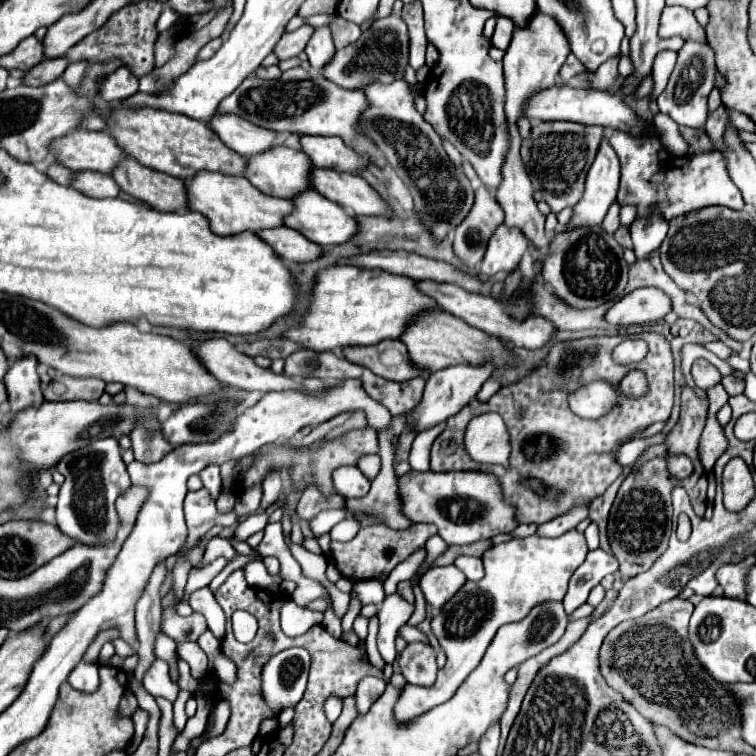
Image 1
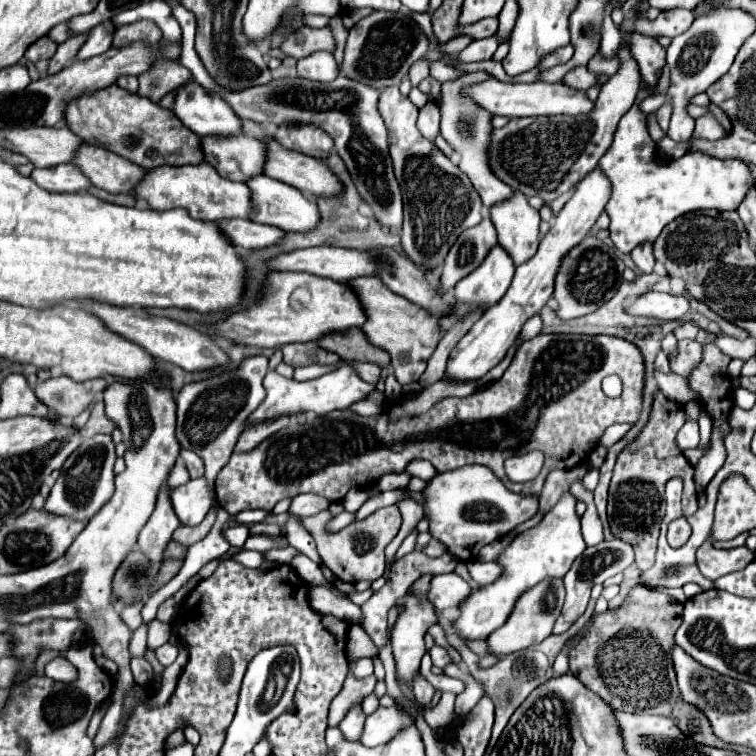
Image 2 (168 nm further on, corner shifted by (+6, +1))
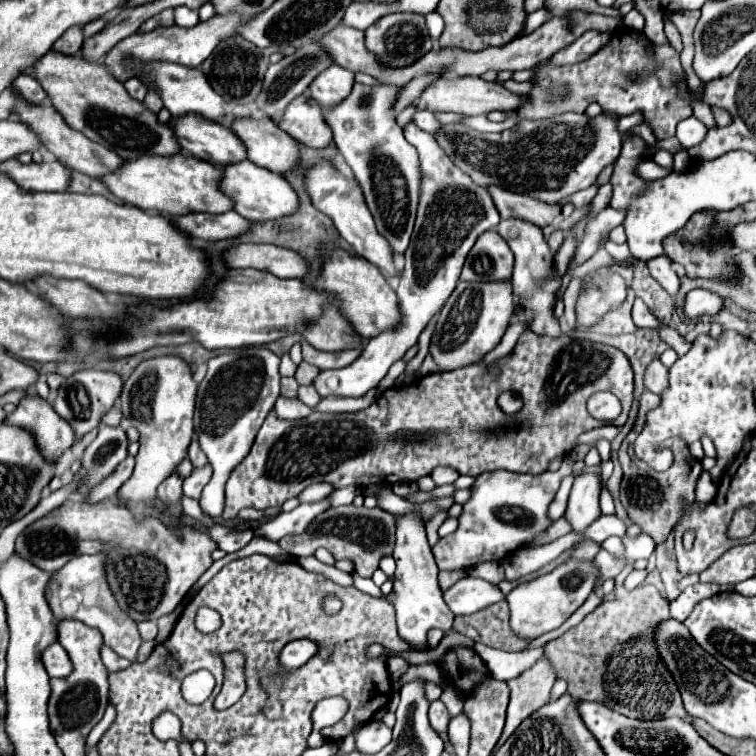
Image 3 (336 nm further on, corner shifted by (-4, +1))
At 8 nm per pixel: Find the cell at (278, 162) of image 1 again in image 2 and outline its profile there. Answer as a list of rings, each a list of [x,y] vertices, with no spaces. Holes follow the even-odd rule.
[[[238,133],[234,137],[222,137],[222,135],[214,135],[214,137],[200,137],[200,149],[204,151],[204,161],[210,163],[222,177],[230,179],[230,181],[246,181],[252,175],[260,175],[262,167],[264,167],[264,143],[248,137],[244,133]]]

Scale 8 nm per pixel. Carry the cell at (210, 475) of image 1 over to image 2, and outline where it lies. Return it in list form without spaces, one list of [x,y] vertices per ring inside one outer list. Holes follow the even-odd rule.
[[[182,449],[180,457],[184,459],[184,465],[186,465],[186,469],[188,469],[188,473],[190,473],[192,479],[204,477],[204,463],[200,461],[200,457],[196,453],[192,453],[188,449]]]

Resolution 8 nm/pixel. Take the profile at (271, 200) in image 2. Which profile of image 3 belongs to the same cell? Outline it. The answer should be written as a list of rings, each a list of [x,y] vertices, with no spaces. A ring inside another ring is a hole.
[[[248,159],[224,167],[222,191],[234,199],[234,211],[250,221],[274,221],[282,217],[290,217],[298,211],[300,205],[298,195],[282,175],[262,169]]]

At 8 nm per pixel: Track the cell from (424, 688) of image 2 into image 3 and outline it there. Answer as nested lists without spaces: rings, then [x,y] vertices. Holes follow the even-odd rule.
[[[436,699],[436,701],[430,703],[430,713],[428,715],[430,715],[430,725],[434,727],[436,733],[444,733],[448,729],[450,713],[448,713],[446,705],[440,699]]]

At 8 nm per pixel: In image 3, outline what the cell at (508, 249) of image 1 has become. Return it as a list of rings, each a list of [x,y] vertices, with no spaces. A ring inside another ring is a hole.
[[[512,281],[502,283],[458,283],[446,305],[442,307],[436,331],[432,335],[430,353],[436,359],[440,371],[454,371],[466,365],[472,365],[490,349],[494,349],[514,311],[514,293]]]

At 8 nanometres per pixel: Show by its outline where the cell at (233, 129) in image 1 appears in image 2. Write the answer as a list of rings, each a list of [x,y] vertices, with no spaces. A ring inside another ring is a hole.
[[[196,81],[180,85],[174,95],[172,113],[196,135],[236,135],[240,119],[232,107]]]

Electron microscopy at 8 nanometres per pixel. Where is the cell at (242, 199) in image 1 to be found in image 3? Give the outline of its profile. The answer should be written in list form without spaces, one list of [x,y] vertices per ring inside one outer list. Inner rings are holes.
[[[178,153],[174,157],[144,155],[126,161],[116,173],[102,177],[108,189],[128,205],[158,211],[166,215],[186,215],[186,213],[226,213],[234,209],[234,201],[222,193],[222,169],[206,163],[194,155]]]

